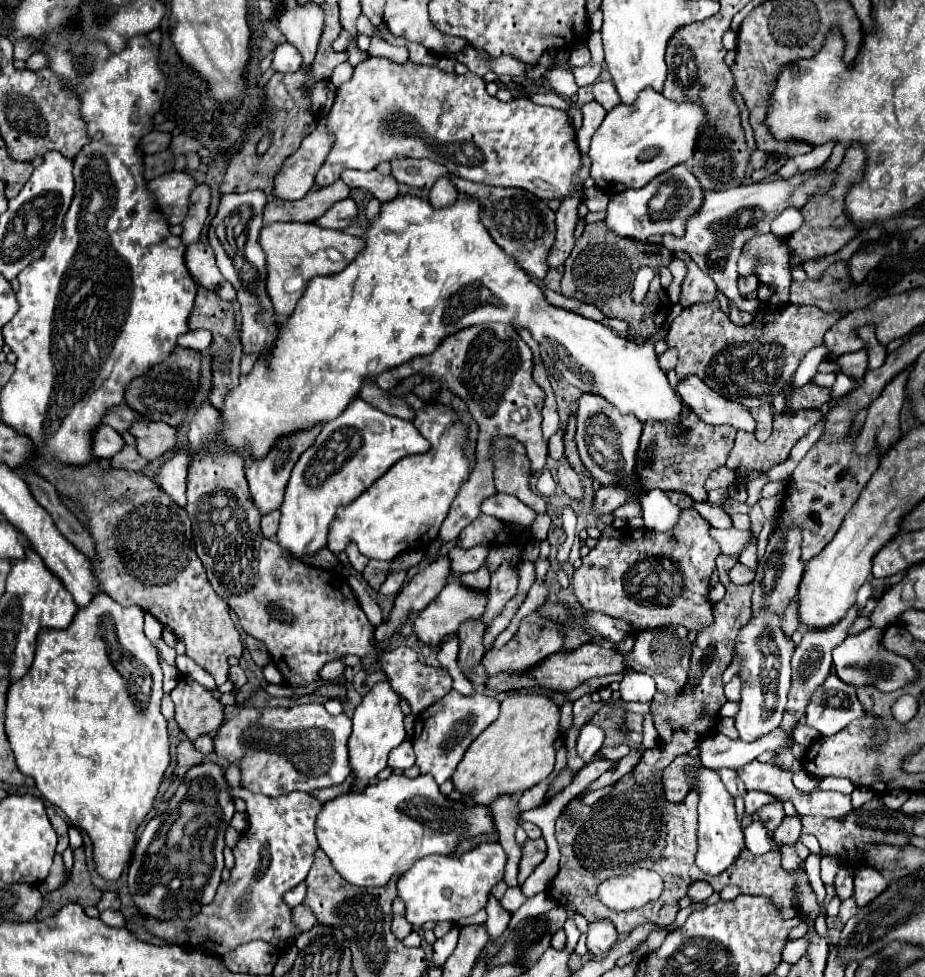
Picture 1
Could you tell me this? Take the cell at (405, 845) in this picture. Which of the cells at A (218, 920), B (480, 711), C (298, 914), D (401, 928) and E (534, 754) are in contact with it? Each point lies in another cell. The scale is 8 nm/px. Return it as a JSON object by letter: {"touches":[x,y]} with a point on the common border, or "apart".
{"A":{"touches":[315,826]},"B":{"touches":[431,776]},"C":"apart","D":"apart","E":{"touches":[476,803]}}

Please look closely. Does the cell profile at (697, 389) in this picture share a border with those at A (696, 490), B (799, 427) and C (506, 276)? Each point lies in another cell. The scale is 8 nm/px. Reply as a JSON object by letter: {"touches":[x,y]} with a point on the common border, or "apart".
{"A":{"touches":[707,422]},"B":{"touches":[746,431]},"C":{"touches":[681,399]}}

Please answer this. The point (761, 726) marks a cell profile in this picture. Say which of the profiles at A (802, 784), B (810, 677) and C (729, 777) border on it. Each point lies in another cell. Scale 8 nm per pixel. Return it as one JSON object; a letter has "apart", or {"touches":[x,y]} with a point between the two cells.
{"A":"apart","B":{"touches":[791,678]},"C":"apart"}

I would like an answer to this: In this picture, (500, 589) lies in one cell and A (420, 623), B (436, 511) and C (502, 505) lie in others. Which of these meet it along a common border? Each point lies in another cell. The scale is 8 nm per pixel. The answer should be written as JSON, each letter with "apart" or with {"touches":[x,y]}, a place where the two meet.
{"A":{"touches":[485,605]},"B":"apart","C":"apart"}

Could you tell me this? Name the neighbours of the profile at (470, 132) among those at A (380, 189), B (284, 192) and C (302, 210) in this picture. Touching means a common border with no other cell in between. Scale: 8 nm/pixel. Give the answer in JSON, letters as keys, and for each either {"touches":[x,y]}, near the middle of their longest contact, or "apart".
{"A":{"touches":[356,169]},"B":{"touches":[329,148]},"C":{"touches":[330,183]}}

